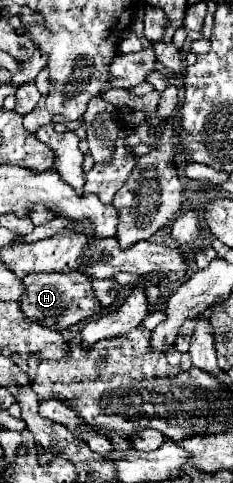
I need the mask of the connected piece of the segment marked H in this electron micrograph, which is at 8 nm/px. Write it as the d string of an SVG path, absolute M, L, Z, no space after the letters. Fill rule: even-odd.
M65 272L65 274L29 274L21 280L25 284L25 292L19 300L19 308L21 312L29 318L29 320L37 320L43 322L49 328L55 328L57 332L75 326L77 322L101 312L101 304L99 300L93 296L91 284L87 280L87 276L83 276L81 272ZM79 298L79 304L71 304L71 300Z

